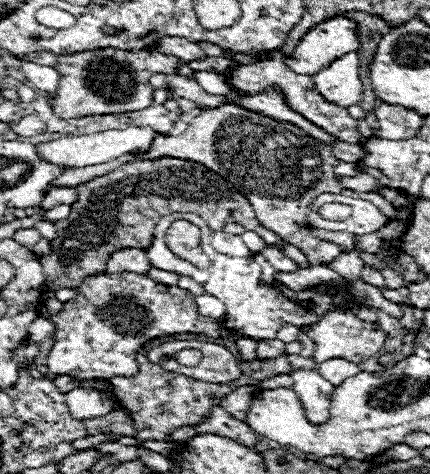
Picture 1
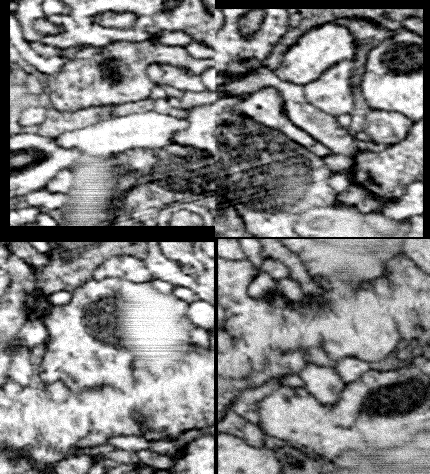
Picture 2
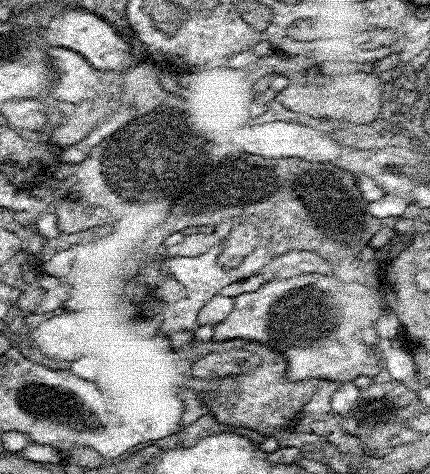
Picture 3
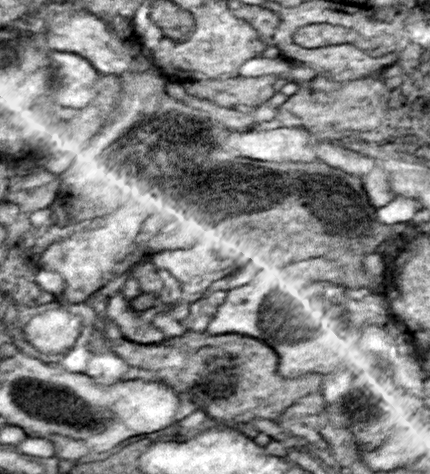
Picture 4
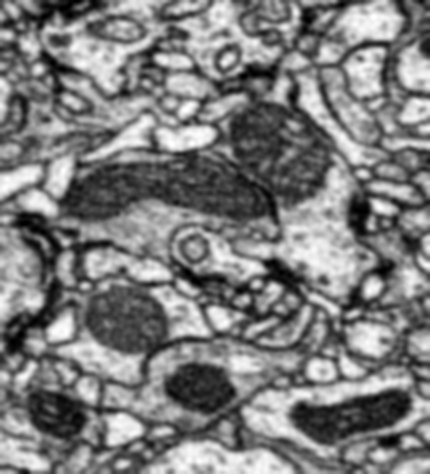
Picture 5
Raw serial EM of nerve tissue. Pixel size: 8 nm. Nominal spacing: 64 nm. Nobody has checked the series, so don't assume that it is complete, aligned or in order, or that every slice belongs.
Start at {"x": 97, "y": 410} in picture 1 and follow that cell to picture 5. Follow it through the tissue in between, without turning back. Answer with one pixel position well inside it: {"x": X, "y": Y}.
{"x": 89, "y": 388}

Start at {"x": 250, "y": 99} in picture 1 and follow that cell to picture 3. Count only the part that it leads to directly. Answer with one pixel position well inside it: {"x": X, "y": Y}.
{"x": 141, "y": 91}

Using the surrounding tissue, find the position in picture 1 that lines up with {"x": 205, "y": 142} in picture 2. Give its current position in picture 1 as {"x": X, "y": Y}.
{"x": 203, "y": 152}

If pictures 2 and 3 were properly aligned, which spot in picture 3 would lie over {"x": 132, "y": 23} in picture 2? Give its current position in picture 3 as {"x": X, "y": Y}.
{"x": 299, "y": 33}

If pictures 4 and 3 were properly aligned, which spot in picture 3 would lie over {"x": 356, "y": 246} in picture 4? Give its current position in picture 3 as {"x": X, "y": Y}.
{"x": 349, "y": 240}

